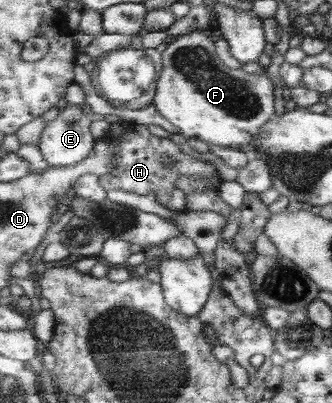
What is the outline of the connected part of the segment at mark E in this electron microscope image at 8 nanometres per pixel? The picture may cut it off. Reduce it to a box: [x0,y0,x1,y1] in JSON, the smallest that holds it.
[40,105,95,167]

